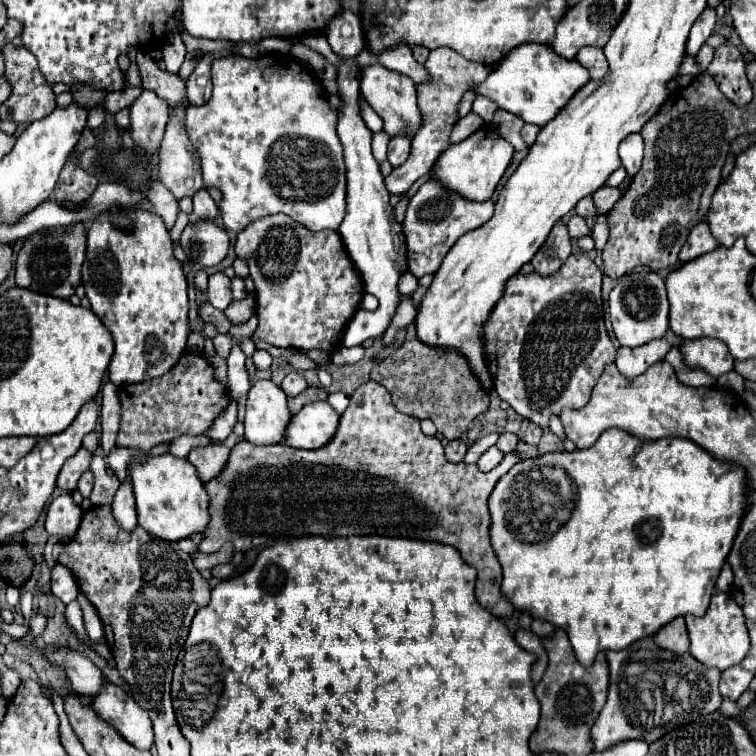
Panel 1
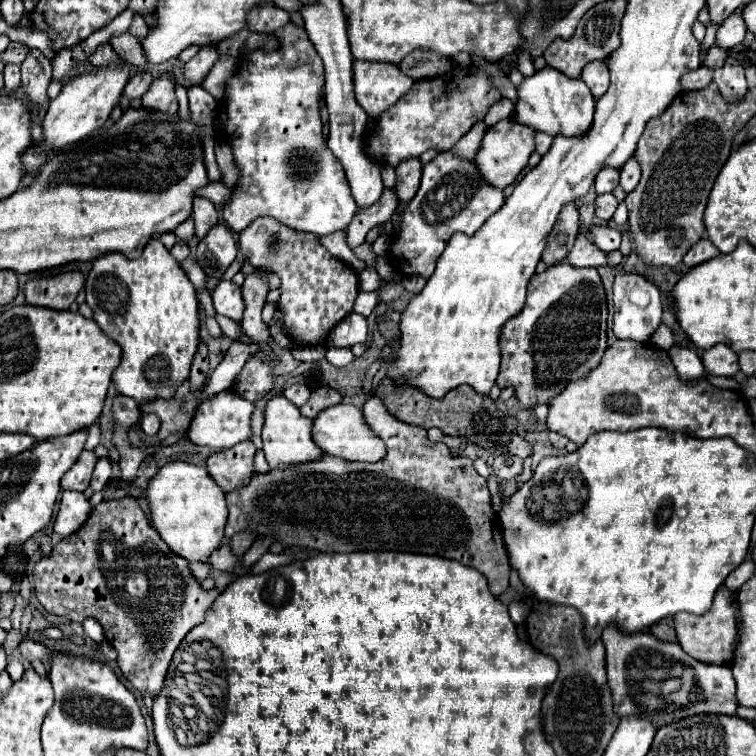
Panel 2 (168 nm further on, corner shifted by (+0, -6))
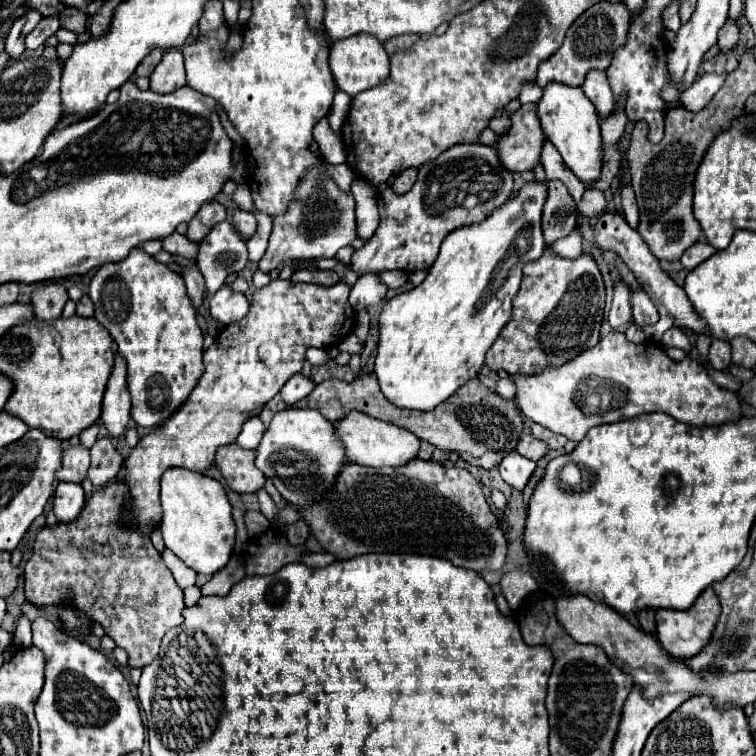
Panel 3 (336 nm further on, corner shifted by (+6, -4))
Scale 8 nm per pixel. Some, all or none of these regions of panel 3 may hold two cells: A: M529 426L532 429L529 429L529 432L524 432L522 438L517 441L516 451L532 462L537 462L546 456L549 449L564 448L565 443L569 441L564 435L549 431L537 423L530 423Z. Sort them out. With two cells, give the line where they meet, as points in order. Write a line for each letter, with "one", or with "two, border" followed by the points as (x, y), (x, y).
A: two, border (529, 431), (539, 439), (549, 448)

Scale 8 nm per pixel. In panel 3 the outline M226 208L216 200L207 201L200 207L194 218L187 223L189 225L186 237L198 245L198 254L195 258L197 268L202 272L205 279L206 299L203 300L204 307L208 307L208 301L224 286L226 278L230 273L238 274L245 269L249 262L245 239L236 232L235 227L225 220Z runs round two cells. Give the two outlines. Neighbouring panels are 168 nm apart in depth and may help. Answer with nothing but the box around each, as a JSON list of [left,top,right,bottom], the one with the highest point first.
[[186,200,226,244],[195,220,249,307]]

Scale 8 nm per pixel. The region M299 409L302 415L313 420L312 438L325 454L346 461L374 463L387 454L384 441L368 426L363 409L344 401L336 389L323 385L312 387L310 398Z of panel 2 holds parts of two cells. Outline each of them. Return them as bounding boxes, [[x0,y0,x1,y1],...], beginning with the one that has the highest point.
[[299,385,343,420],[312,401,387,463]]

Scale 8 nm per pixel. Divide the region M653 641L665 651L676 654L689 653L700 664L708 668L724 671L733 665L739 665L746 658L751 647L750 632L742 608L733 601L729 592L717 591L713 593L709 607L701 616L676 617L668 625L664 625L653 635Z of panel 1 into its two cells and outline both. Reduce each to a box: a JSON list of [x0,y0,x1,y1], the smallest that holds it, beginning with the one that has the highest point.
[[685,590,751,671],[653,616,689,654]]

